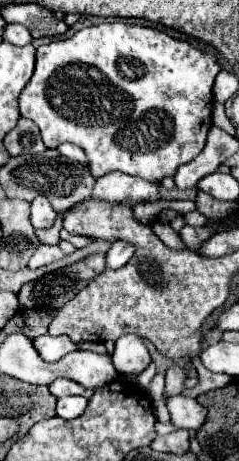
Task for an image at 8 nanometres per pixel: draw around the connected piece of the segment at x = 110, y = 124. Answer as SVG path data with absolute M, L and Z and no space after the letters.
M103 23L103 25L93 25L87 29L77 31L73 37L63 39L63 41L53 41L47 45L41 45L37 49L35 55L35 73L29 81L29 85L23 89L21 97L19 97L19 109L21 109L21 117L33 119L37 123L37 127L41 129L41 137L43 143L49 149L57 149L61 143L75 143L79 145L87 159L89 159L89 167L93 169L95 177L101 177L103 173L109 171L123 171L127 175L137 175L145 181L151 183L159 183L163 177L173 177L179 169L179 165L189 163L191 159L195 159L203 147L205 147L205 137L209 131L209 119L211 119L211 109L213 109L213 81L215 75L221 71L221 63L215 55L201 51L199 47L187 43L187 41L179 41L175 37L171 37L165 31L159 31L155 27L145 27L145 25L133 25L133 23Z

